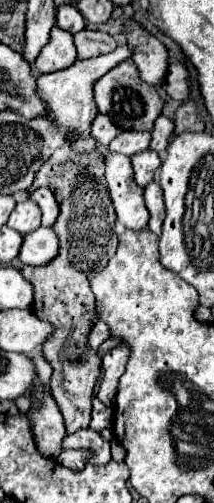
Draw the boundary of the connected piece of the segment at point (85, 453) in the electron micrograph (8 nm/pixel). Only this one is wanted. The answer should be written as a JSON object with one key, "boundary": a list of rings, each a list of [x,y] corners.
{"boundary":[[[65,450],[65,452],[61,452],[57,462],[71,470],[81,470],[85,466],[87,458],[89,458],[89,450]]]}

